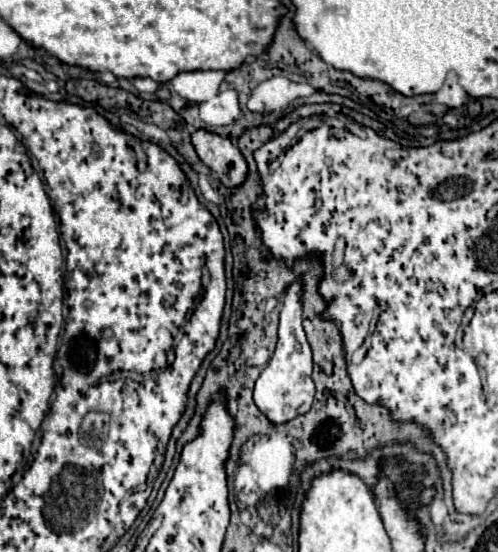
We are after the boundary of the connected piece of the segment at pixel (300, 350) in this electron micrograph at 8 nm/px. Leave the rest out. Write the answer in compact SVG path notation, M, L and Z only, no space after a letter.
M295 279L295 283L291 283L289 289L285 291L285 299L281 305L281 333L275 355L265 367L265 371L259 375L255 385L255 395L253 395L255 403L273 423L285 423L295 419L297 415L307 413L315 395L313 379L311 379L311 369L313 369L311 347L301 327L301 315L303 315L301 297L303 297L303 283L301 279Z

